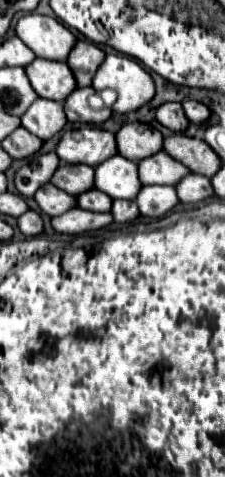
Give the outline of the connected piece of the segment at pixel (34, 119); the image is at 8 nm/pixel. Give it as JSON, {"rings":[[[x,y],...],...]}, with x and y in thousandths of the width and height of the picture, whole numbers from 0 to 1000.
{"rings":[[[182,203],[147,212],[138,224],[93,241],[93,266],[111,266],[129,279],[164,283],[191,296],[262,279],[289,258],[298,245],[280,237],[280,220]]]}

